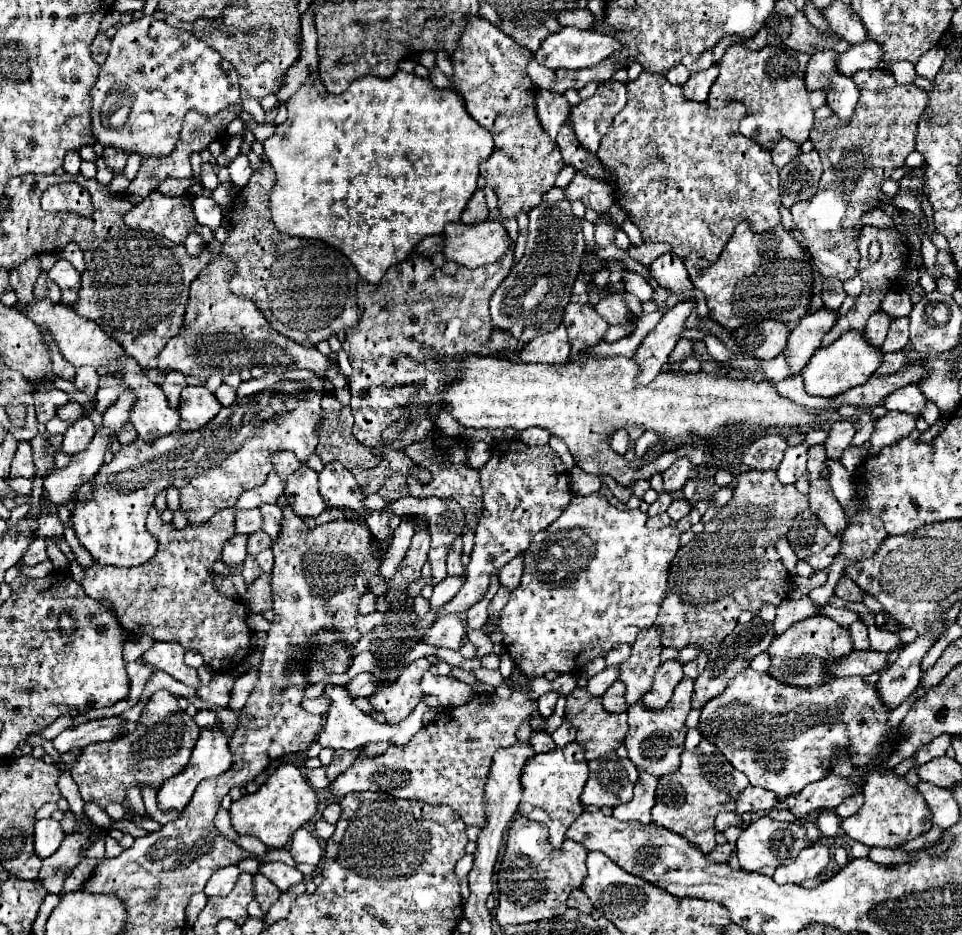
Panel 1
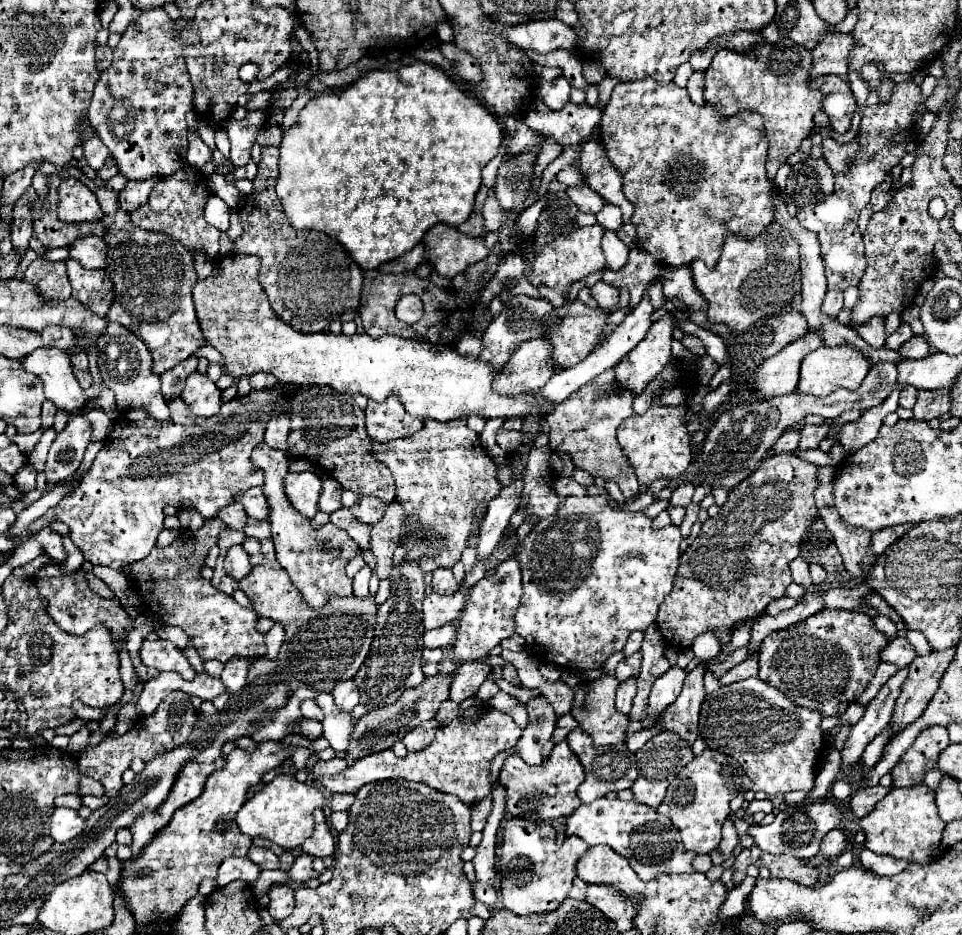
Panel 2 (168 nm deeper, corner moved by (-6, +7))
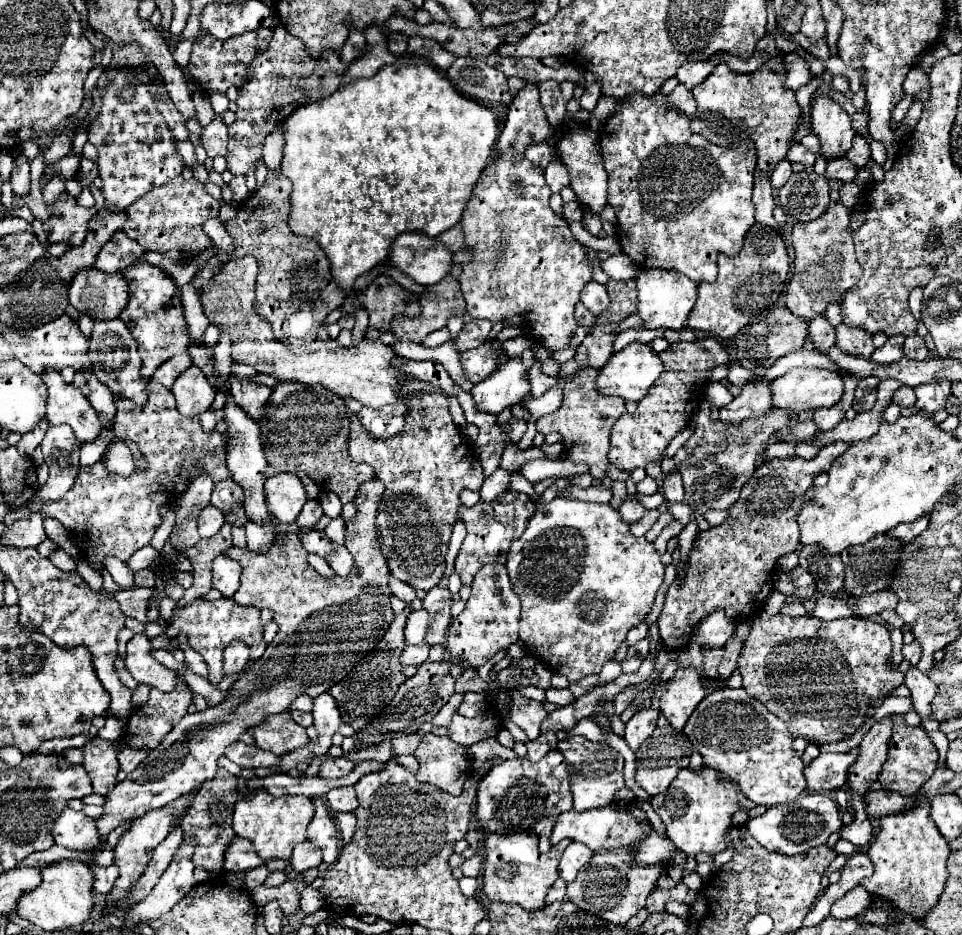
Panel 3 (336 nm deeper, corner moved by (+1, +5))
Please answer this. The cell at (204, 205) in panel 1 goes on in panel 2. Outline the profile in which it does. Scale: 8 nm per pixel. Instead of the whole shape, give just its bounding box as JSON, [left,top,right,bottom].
[205,195,229,231]

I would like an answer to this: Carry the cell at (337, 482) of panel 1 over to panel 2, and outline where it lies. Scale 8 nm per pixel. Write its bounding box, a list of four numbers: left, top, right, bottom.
[317,479,341,513]

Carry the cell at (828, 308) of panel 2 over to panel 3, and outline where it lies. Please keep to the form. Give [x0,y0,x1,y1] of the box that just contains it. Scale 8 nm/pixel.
[808,313,836,351]

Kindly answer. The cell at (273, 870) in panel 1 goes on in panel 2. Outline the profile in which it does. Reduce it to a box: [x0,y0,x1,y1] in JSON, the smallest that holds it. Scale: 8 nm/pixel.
[247,845,279,869]

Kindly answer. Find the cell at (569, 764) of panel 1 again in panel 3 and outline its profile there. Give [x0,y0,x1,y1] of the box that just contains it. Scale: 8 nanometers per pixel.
[476,749,572,853]

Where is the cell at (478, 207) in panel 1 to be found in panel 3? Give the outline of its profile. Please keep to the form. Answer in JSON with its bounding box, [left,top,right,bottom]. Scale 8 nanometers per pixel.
[438,223,464,251]

